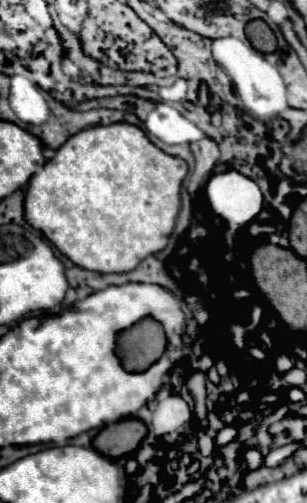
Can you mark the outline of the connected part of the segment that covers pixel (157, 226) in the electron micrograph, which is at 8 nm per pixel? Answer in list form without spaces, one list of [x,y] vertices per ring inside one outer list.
[[[92,126],[70,136],[46,166],[30,178],[24,196],[24,218],[76,266],[100,274],[130,272],[146,256],[166,246],[180,212],[180,184],[186,172],[184,160],[156,148],[138,126]]]

